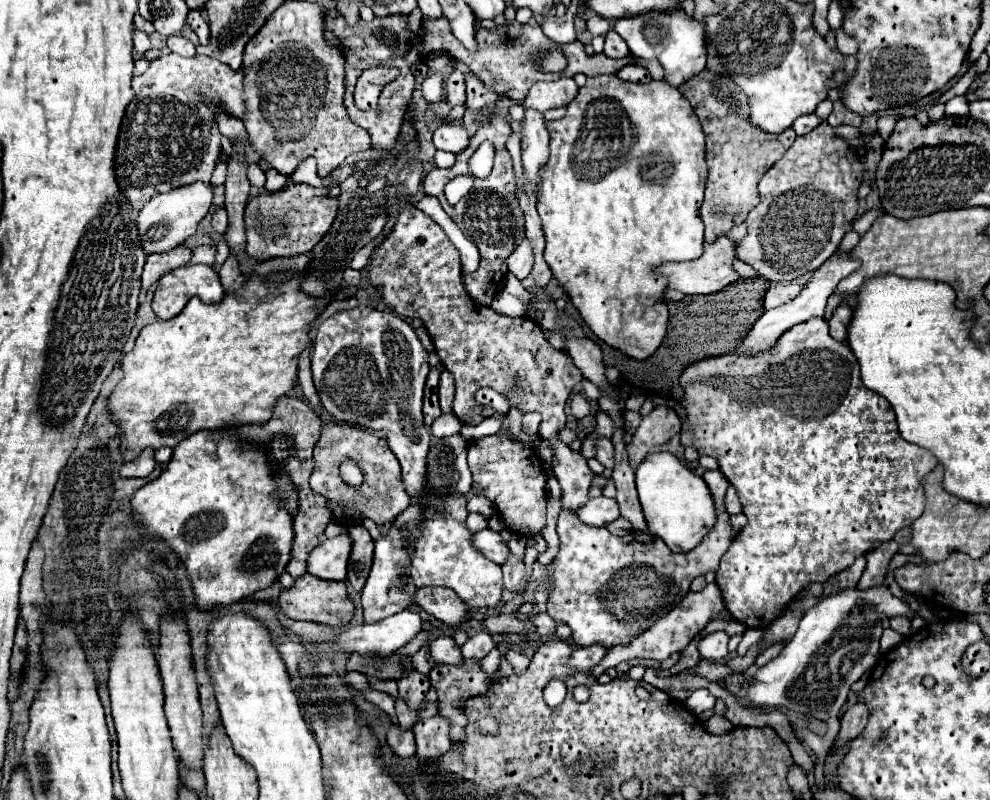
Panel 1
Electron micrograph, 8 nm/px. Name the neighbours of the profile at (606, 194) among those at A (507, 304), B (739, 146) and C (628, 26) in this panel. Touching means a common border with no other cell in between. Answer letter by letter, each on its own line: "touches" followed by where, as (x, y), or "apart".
A: apart
B: touches (702, 130)
C: touches (669, 83)

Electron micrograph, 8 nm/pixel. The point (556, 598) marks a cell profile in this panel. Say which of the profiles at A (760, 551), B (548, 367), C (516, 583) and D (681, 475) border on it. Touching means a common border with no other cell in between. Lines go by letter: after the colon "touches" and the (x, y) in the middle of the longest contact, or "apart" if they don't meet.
A: touches (726, 551)
B: touches (569, 511)
C: apart
D: touches (704, 537)

